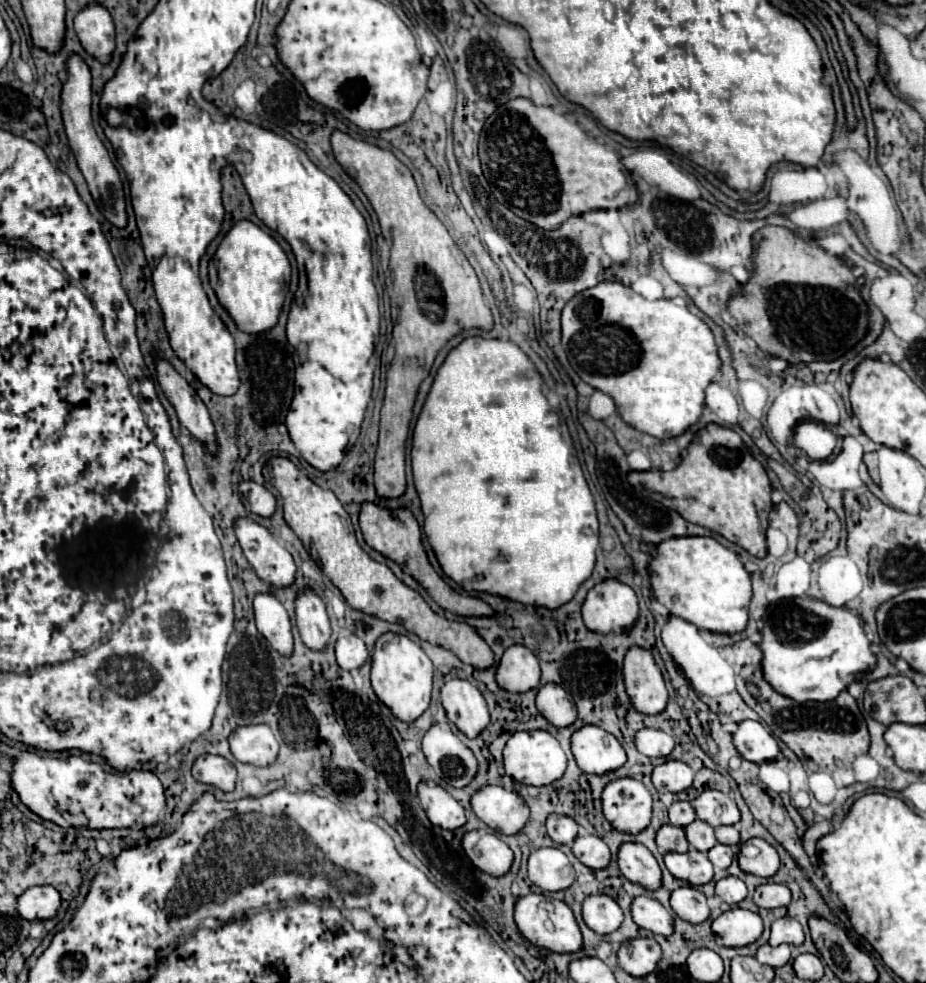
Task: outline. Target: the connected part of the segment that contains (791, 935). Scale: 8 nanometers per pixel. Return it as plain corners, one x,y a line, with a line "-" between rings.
780,917
772,923
772,933
770,933
770,945
802,945
804,941
804,931
802,925
792,919
792,917

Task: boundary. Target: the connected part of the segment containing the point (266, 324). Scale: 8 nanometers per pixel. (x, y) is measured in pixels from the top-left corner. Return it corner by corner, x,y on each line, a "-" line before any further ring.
248,219
236,221
220,241
209,263
208,275
209,267
214,267
218,274
218,278
209,278
218,279
218,287
213,289
218,295
218,301
232,315
238,329
242,329
244,333
262,333
278,323
278,315
288,293
290,263
284,249
274,237
270,237
266,231
262,231
256,223

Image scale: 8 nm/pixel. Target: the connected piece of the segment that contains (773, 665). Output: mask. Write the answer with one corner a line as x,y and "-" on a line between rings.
804,597
804,599
782,599
770,607
764,617
764,627
760,629
762,641
762,667
766,681
782,695
792,697
798,703
804,701
834,701
840,691
844,691
858,673
868,673
876,667
876,655
870,649
870,641
862,629
862,617
846,607
832,607
824,601

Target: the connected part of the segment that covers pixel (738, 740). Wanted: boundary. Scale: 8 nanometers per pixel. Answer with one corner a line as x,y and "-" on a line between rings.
758,721
738,723
738,731
732,735
732,739
738,753
752,763
772,761
780,753
778,741

